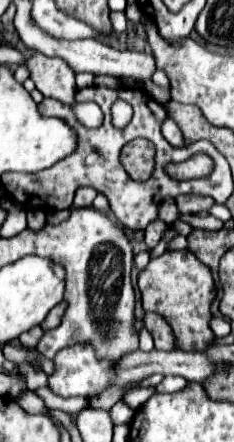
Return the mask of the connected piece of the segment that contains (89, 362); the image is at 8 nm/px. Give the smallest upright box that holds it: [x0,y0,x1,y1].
[49,344,113,398]

